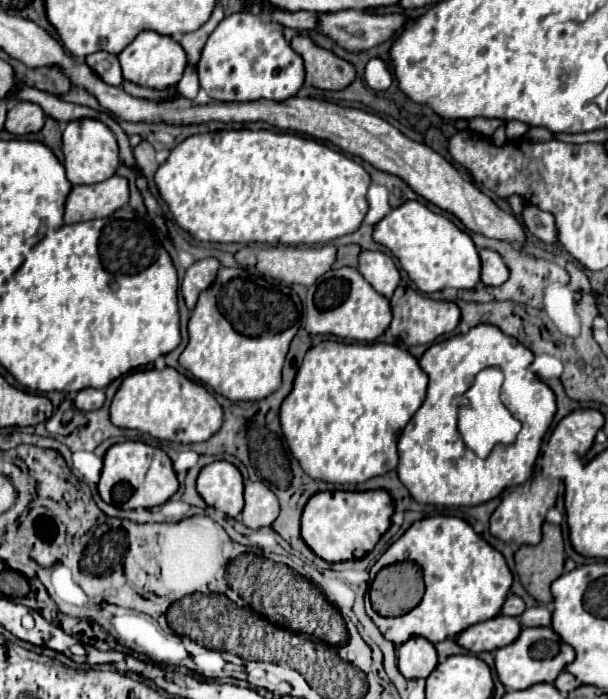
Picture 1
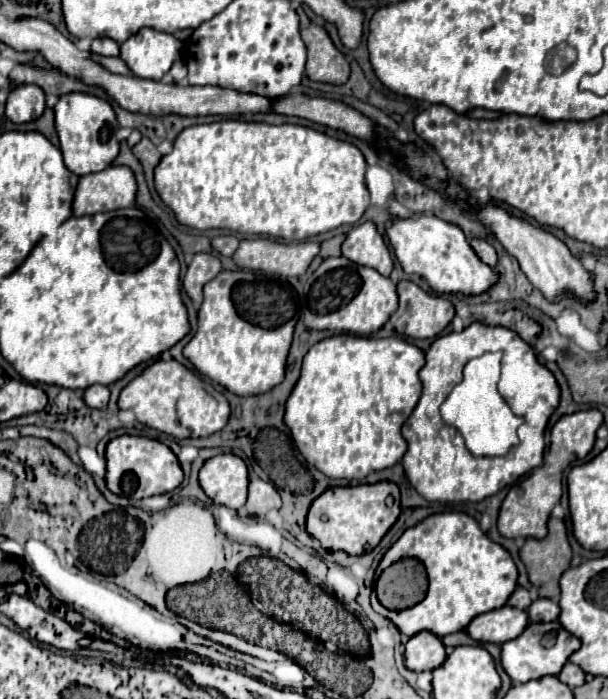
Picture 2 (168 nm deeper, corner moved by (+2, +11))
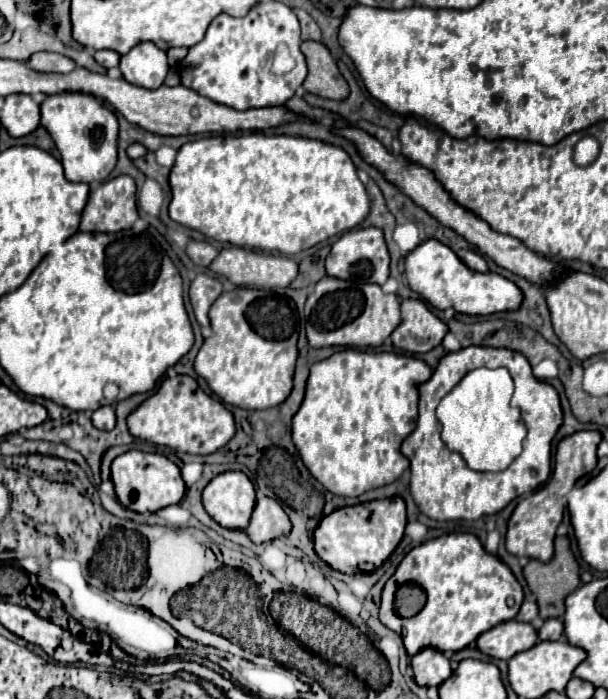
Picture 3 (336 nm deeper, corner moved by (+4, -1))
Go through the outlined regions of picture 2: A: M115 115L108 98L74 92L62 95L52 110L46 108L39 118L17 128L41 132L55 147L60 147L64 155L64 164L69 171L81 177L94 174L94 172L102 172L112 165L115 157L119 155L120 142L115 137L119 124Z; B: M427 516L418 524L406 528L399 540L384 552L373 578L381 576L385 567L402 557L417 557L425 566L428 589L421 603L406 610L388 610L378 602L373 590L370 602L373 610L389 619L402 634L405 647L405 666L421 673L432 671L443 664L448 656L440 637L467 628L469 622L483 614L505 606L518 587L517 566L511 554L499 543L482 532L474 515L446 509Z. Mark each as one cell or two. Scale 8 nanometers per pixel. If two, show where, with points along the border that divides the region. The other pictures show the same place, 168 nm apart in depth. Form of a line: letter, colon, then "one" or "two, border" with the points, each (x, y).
A: two, border (53, 109), (54, 126), (60, 146)
B: two, border (439, 637), (431, 631), (422, 629), (404, 638)

